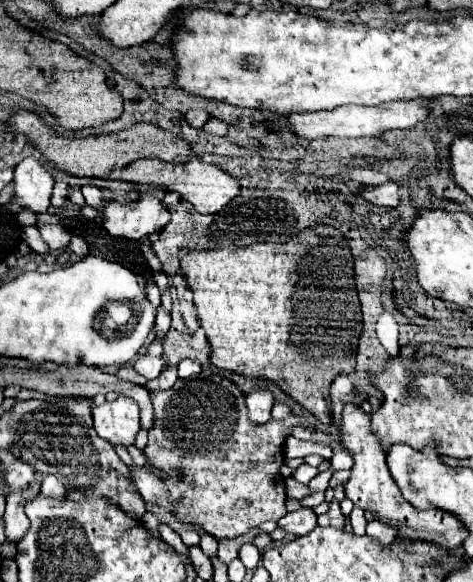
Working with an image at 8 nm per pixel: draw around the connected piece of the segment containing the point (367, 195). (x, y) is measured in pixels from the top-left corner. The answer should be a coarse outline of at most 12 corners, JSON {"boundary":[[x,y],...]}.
{"boundary":[[392,181],[360,189],[358,195],[380,207],[396,207],[398,187]]}

